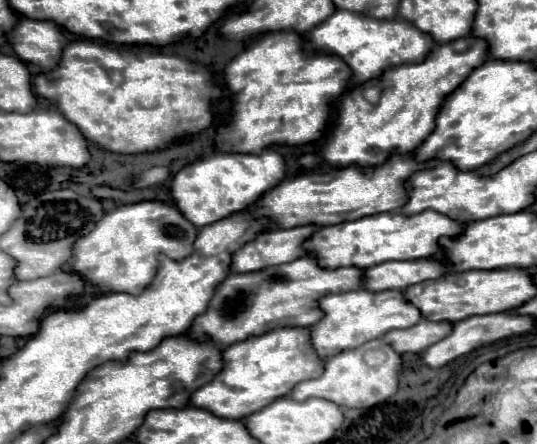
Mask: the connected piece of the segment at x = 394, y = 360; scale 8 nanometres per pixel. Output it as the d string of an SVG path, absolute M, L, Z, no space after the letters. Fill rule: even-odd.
M370 340L354 350L340 352L340 354L328 358L324 362L324 366L326 366L326 370L320 378L300 382L292 390L290 398L294 398L294 400L324 398L324 400L330 400L330 402L336 402L336 404L348 406L348 408L370 408L396 394L400 372L404 370L402 356L390 344L384 344L382 340Z

